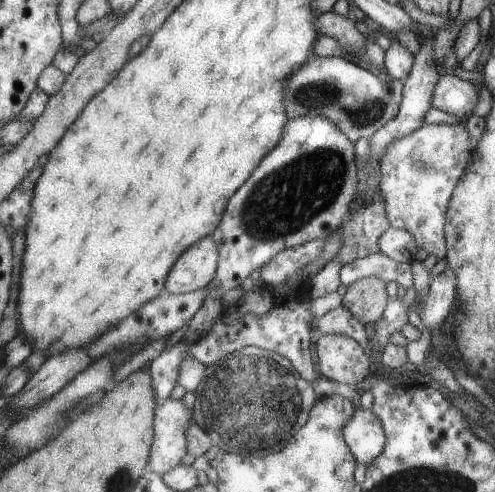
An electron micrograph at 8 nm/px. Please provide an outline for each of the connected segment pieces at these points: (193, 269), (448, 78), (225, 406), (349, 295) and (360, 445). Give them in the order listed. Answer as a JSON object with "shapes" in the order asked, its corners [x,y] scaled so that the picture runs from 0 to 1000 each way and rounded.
{"shapes":[[[[428,478],[410,482],[354,535],[335,569],[333,593],[352,600],[414,587],[440,553],[444,508]]],[[[893,148],[877,183],[875,220],[917,232],[935,246],[954,232],[964,207],[968,183],[964,187],[952,165],[943,167],[923,154]]],[[[513,705],[473,715],[422,742],[394,799],[392,850],[428,886],[432,902],[463,919],[487,915],[487,923],[497,919],[517,929],[537,929],[584,907],[596,882],[626,854],[628,831],[644,811],[636,778],[614,770],[588,730]]],[[[749,559],[721,567],[701,583],[693,620],[735,657],[762,659],[788,610],[780,569],[766,559]]],[[[725,827],[701,856],[695,888],[725,941],[743,947],[774,923],[782,884],[756,833]]]]}

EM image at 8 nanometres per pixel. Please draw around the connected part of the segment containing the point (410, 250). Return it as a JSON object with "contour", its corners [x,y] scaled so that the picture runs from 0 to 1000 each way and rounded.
{"contour":[[[790,461],[768,484],[768,508],[808,535],[830,535],[842,524],[848,500],[842,486],[818,465]]]}

